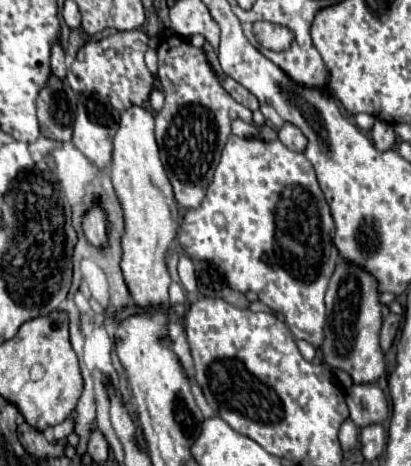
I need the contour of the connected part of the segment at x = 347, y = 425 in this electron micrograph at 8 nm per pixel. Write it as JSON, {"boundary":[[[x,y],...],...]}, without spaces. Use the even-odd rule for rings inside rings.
{"boundary":[[[345,420],[341,430],[339,430],[339,442],[343,450],[351,450],[357,444],[357,436],[359,436],[359,428],[353,426],[351,420]]]}

